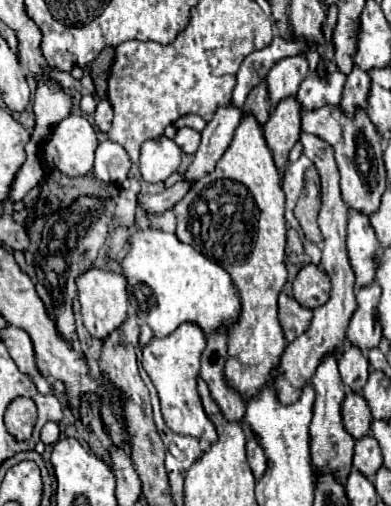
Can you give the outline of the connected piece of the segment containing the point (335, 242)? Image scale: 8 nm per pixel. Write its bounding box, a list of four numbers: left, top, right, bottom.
[276,134,356,404]

